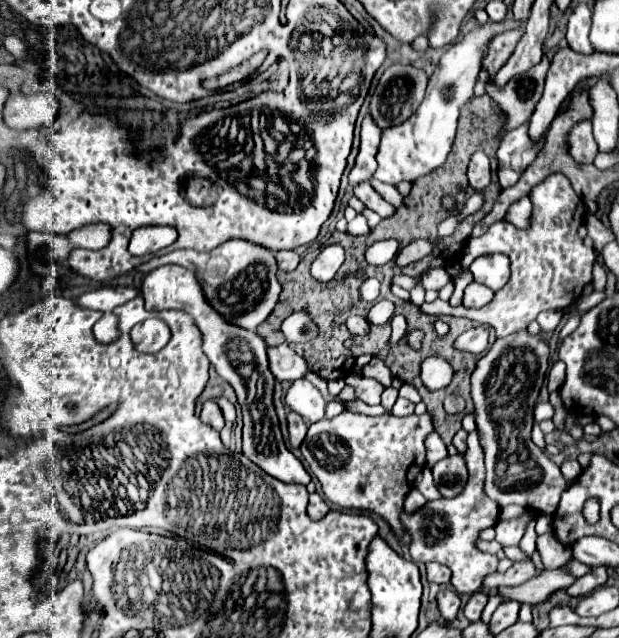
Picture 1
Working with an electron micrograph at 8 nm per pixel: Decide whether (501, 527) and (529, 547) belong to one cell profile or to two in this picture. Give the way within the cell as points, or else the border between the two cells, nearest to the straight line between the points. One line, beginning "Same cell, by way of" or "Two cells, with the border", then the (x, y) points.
Two cells, with the border (519, 546), (520, 540), (524, 537), (525, 534), (525, 527), (528, 523), (528, 518)

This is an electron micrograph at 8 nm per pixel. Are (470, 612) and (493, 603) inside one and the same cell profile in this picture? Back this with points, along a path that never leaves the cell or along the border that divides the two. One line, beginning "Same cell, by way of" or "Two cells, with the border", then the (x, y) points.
Two cells, with the border (481, 621), (481, 615), (484, 611), (484, 608), (486, 607), (486, 604), (488, 603), (489, 595)

